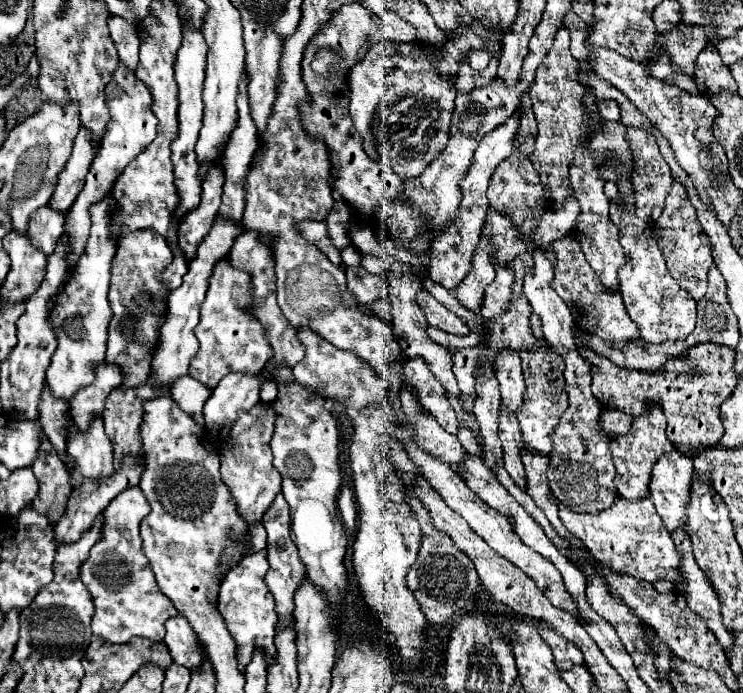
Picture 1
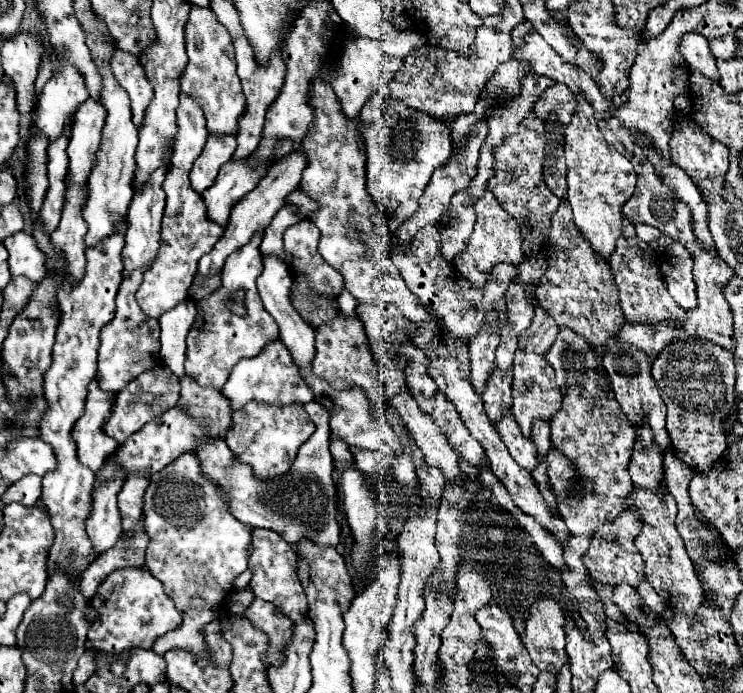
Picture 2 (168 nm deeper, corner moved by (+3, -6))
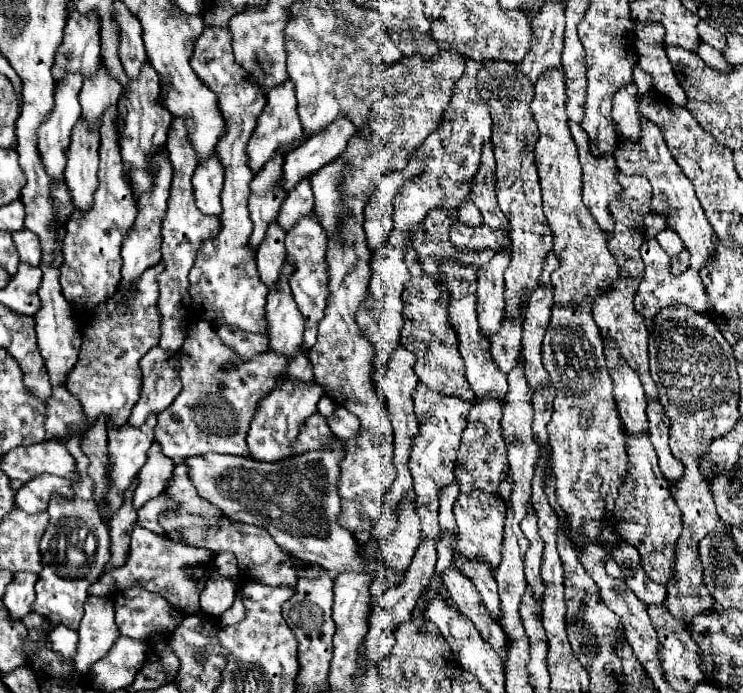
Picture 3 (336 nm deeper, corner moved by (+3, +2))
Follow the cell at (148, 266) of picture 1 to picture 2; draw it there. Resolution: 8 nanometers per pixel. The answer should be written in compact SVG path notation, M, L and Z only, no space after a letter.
M162 164L152 176L150 180L136 190L134 188L134 198L128 206L128 232L126 232L126 246L122 250L122 260L124 260L124 276L128 276L134 268L142 268L146 264L152 264L156 254L158 254L158 238L160 238L160 220L162 220L162 212L164 212L164 190L162 190L162 182L164 182L164 174L168 172L168 166Z

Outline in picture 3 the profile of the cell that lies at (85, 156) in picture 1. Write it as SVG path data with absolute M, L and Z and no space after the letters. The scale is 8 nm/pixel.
M100 66L98 74L90 80L84 80L84 86L80 90L82 120L90 128L100 128L104 110L118 102L120 92L122 92L122 86L114 78L110 78L106 70Z

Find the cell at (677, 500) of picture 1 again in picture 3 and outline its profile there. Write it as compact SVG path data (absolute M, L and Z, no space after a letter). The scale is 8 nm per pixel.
M604 342L604 354L610 368L610 376L614 380L614 398L618 402L618 410L628 434L646 434L646 396L642 390L642 382L634 370L624 366L622 358L618 358L618 348L612 342Z

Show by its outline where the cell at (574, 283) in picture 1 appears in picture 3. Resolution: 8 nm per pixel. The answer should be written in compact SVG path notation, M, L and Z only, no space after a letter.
M560 68L546 70L542 78L534 84L534 120L540 130L540 138L534 148L534 160L540 176L542 198L544 198L544 214L554 232L554 254L558 254L558 270L550 276L554 302L568 306L570 300L582 298L600 298L610 290L610 286L618 280L618 264L616 258L608 250L606 234L598 228L592 214L586 210L582 202L582 168L578 160L578 152L568 130L568 116L564 110L566 94L564 94L564 72Z

